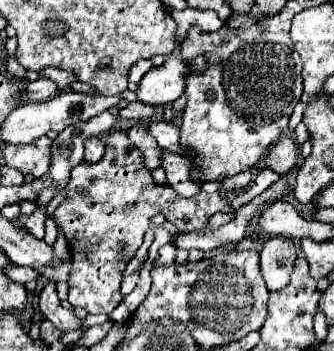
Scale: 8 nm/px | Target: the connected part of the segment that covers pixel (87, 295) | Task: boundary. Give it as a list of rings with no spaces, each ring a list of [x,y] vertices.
[[[114,131],[104,141],[104,157],[98,163],[82,161],[72,169],[66,197],[54,211],[54,223],[64,233],[72,253],[68,301],[88,313],[110,315],[124,299],[120,293],[122,275],[142,245],[152,215],[162,213],[182,233],[190,233],[202,229],[214,213],[230,213],[230,205],[218,193],[202,191],[196,197],[180,199],[168,185],[154,183],[152,171],[144,167],[144,157],[130,143],[126,131]]]

